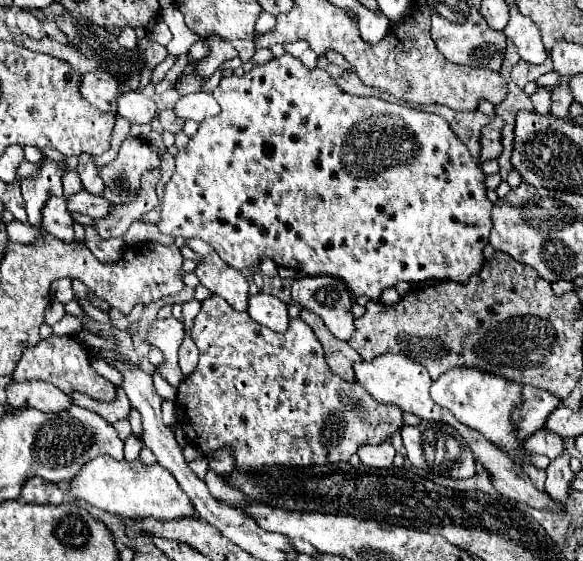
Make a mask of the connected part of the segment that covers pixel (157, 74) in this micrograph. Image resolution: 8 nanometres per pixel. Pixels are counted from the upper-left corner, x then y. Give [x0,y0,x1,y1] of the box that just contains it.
[150,55,176,85]

